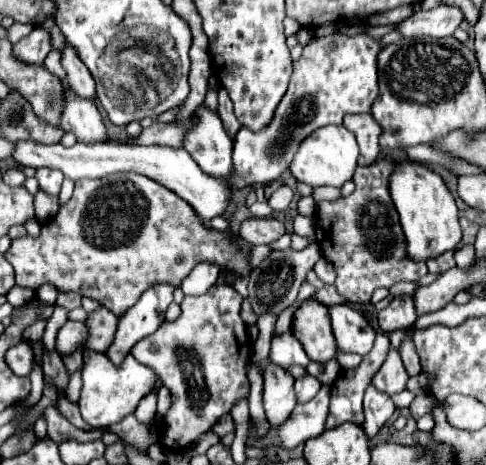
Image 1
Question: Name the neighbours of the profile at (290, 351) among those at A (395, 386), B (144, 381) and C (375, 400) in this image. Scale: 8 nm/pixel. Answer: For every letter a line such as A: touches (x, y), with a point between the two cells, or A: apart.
A: apart
B: apart
C: apart

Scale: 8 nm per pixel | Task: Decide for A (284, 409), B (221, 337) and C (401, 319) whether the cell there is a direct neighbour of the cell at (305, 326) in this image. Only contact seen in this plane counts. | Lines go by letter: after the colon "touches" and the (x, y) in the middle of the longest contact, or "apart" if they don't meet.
A: apart
B: apart
C: apart

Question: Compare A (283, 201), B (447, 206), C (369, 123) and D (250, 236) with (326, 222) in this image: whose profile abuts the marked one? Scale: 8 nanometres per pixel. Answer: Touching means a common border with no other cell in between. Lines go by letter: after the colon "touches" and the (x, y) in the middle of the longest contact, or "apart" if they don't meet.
A: apart
B: touches (399, 220)
C: touches (367, 166)
D: apart

